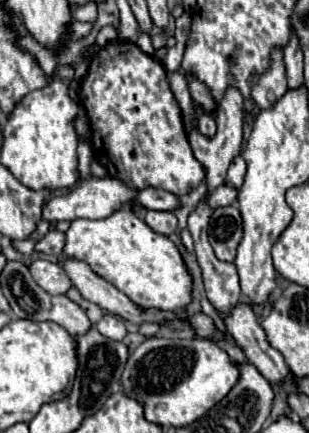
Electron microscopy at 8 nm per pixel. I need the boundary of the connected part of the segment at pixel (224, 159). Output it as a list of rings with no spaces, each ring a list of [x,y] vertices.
[[[229,87],[219,103],[219,111],[217,111],[217,133],[215,137],[207,139],[203,137],[197,129],[193,129],[189,133],[189,141],[191,141],[191,147],[193,147],[193,153],[197,157],[197,161],[205,167],[207,171],[207,189],[215,189],[217,185],[223,185],[225,183],[225,173],[231,165],[231,161],[241,153],[241,141],[243,141],[243,133],[241,133],[241,127],[243,127],[243,95],[239,89],[235,87]]]

